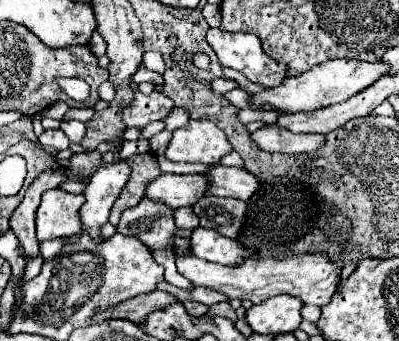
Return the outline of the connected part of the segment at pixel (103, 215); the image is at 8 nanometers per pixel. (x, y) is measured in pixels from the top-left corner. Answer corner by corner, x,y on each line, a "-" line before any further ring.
127,163
105,165
97,169
85,189
85,205
81,207
81,225
93,241
105,241
101,227
109,221
109,211
115,199
119,197
123,185
127,183
131,169

